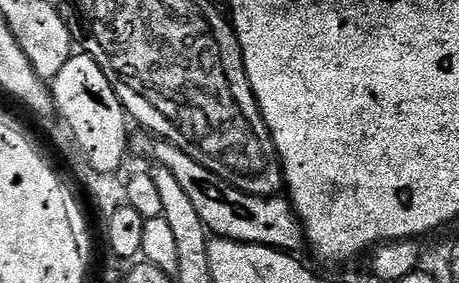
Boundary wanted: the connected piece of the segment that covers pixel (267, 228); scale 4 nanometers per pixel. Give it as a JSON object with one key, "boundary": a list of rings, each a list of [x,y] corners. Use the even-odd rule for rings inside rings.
{"boundary":[[[150,136],[134,138],[133,149],[139,153],[147,153],[151,149],[152,162],[173,171],[175,178],[181,183],[182,190],[189,195],[190,202],[197,209],[200,219],[216,238],[224,241],[240,241],[246,245],[270,245],[272,249],[299,251],[304,248],[305,232],[303,222],[295,213],[290,200],[286,196],[254,197],[241,191],[233,183],[221,179],[209,167],[201,167],[197,159],[185,155],[176,145],[166,139],[152,140]]]}

